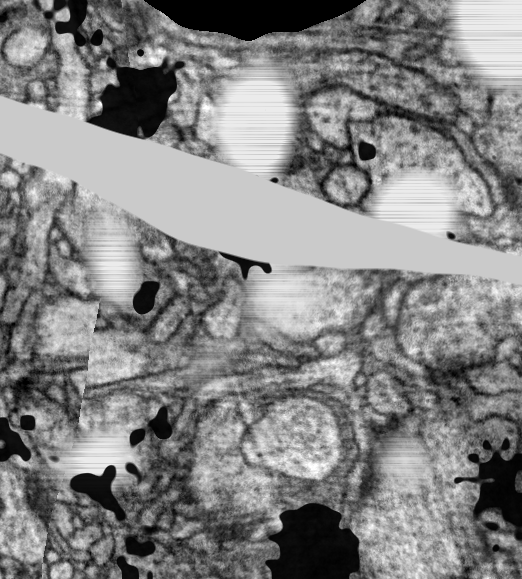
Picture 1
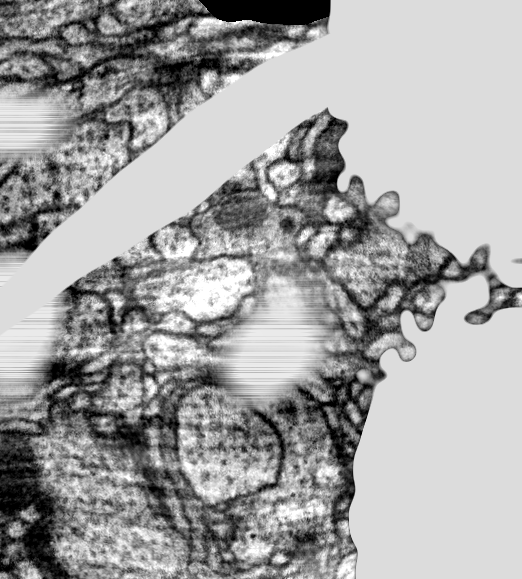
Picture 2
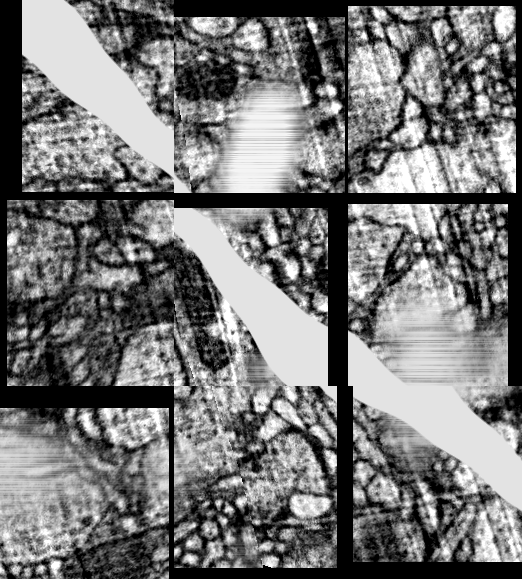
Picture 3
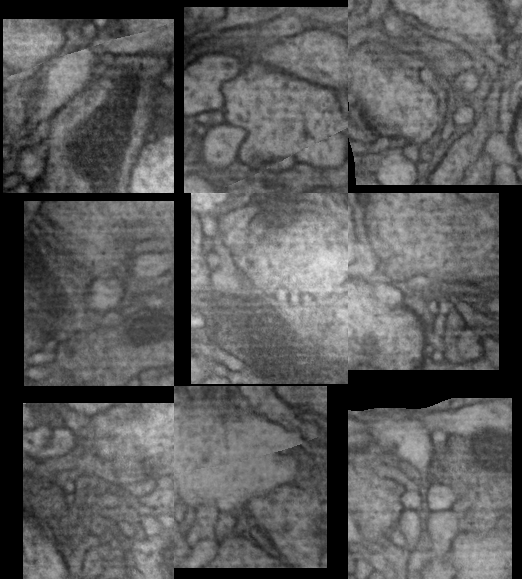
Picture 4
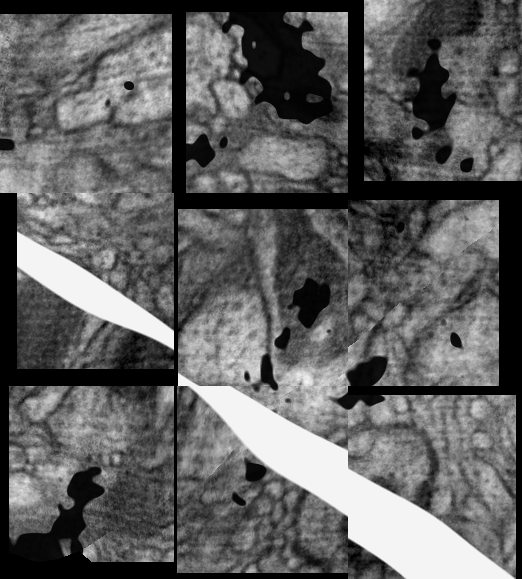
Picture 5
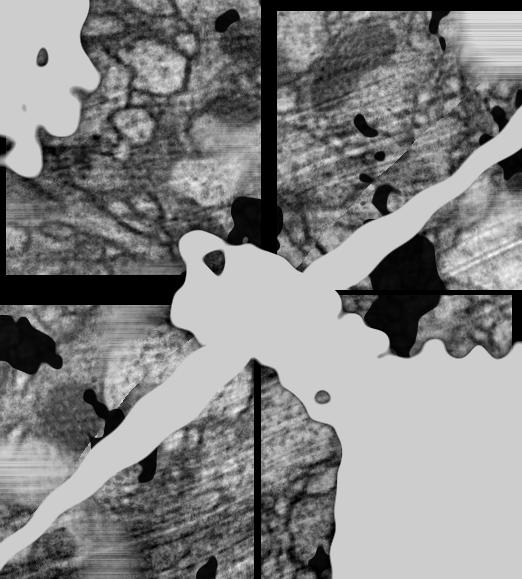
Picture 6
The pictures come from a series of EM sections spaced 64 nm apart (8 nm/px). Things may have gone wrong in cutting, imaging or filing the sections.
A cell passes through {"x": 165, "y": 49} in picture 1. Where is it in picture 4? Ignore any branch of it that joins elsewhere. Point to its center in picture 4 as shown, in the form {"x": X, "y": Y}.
{"x": 495, "y": 415}

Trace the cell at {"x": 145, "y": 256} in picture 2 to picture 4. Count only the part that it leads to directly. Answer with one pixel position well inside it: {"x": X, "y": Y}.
{"x": 285, "y": 118}

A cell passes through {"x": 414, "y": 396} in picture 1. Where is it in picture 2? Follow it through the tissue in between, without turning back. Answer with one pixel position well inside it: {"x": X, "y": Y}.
{"x": 80, "y": 401}

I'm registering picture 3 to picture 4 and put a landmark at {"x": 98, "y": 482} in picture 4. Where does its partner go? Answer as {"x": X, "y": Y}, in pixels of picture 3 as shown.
{"x": 74, "y": 302}

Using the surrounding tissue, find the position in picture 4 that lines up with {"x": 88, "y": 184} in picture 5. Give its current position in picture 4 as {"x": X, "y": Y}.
{"x": 152, "y": 423}

